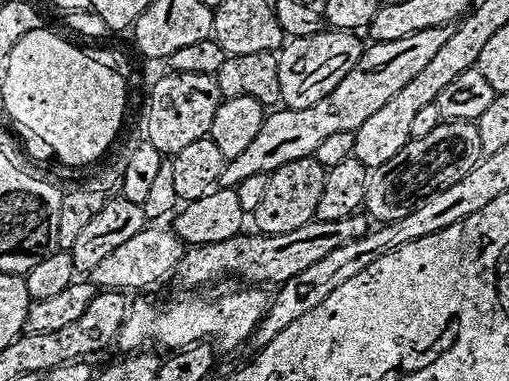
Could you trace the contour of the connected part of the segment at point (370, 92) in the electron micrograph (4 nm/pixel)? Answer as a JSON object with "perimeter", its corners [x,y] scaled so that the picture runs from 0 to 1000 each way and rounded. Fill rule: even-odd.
{"perimeter":[[[878,66],[849,68],[841,79],[817,79],[817,89],[802,89],[802,100],[778,100],[778,110],[735,110],[713,134],[711,150],[660,215],[660,226],[629,268],[613,278],[595,283],[556,281],[554,294],[538,294],[521,307],[511,331],[511,352],[495,362],[485,388],[473,404],[464,404],[460,420],[446,420],[442,436],[432,446],[432,467],[426,491],[466,493],[479,467],[491,467],[505,451],[532,454],[558,425],[574,425],[582,415],[615,409],[621,383],[644,362],[644,352],[668,352],[670,346],[695,346],[770,247],[794,236],[841,163],[849,163],[849,150],[857,144],[857,131],[880,110],[886,76]]]}

